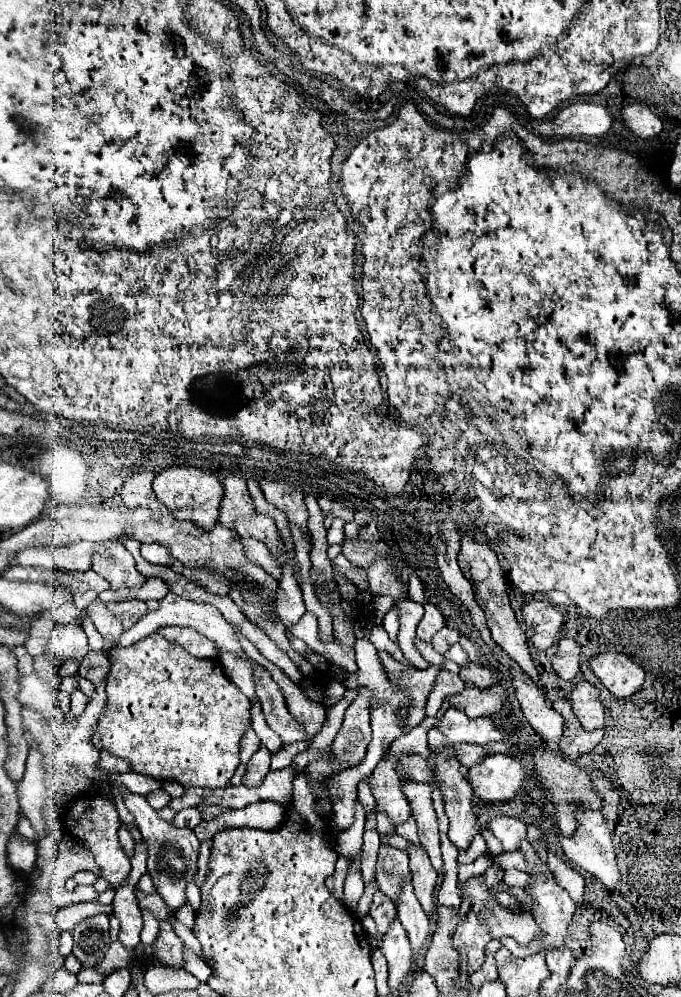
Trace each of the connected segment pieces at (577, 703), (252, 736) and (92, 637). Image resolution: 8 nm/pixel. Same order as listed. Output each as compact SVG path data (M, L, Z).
M578 681L572 687L572 693L568 695L576 717L580 719L582 727L586 729L598 729L604 727L604 705L600 699L600 691L588 683L588 681Z
M248 731L244 737L242 737L242 743L240 743L240 761L246 765L250 761L250 757L260 749L260 739L254 731Z
M84 617L84 619L82 619L82 627L84 627L86 635L88 635L88 645L90 645L90 649L102 651L102 635L100 635L98 629L94 627L94 623L92 623L88 617Z

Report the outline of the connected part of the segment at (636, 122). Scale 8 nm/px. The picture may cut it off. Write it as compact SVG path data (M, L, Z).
M634 103L622 109L624 123L642 139L650 139L662 131L660 117L644 103Z

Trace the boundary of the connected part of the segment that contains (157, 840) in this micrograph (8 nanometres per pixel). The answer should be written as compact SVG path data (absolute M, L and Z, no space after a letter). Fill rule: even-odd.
M130 791L122 793L124 803L128 807L128 811L134 815L138 829L142 833L142 839L146 843L148 849L148 873L158 889L158 893L162 895L162 899L166 899L166 903L170 903L170 907L180 909L186 903L186 887L188 883L194 881L196 873L198 873L198 849L200 849L200 841L194 835L192 829L188 827L174 827L174 823L164 821L156 809L152 809L146 801L144 795L134 795Z

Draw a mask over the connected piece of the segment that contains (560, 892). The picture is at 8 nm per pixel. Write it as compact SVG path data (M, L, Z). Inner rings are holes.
M526 841L526 843L522 843L520 849L524 851L524 855L526 855L526 859L528 859L528 863L530 863L530 877L534 879L534 887L526 889L526 891L530 891L530 895L534 897L534 903L536 903L536 905L534 905L534 911L532 911L532 913L534 913L536 923L538 923L540 929L544 931L544 935L542 935L538 941L534 941L530 947L522 947L522 945L514 943L514 939L502 937L500 943L502 943L512 955L516 955L516 957L530 957L530 955L534 955L534 953L546 953L546 951L550 951L550 949L562 947L562 939L566 937L568 923L572 921L572 915L574 915L574 911L576 911L574 899L568 895L566 889L562 889L562 887L556 883L556 879L554 879L552 871L548 869L548 865L546 865L532 849L526 849L526 847L532 847L532 845Z

